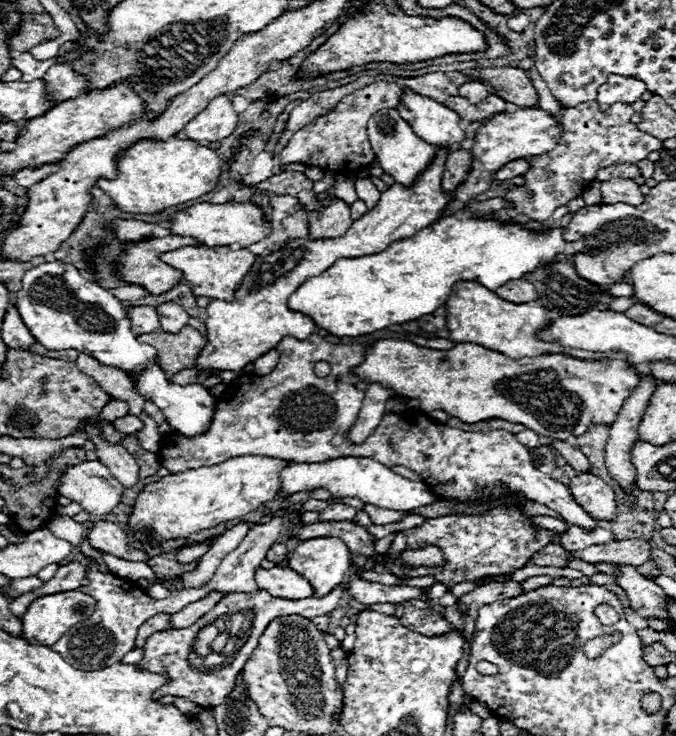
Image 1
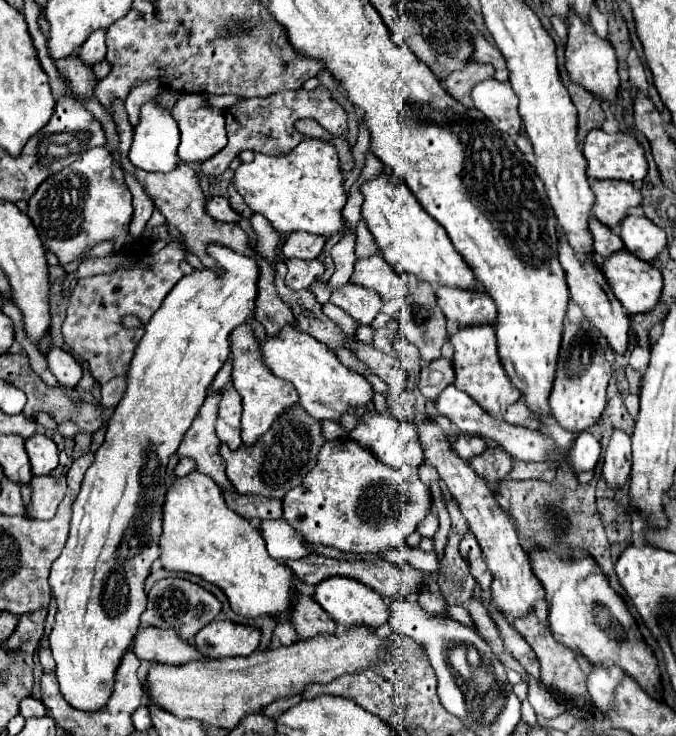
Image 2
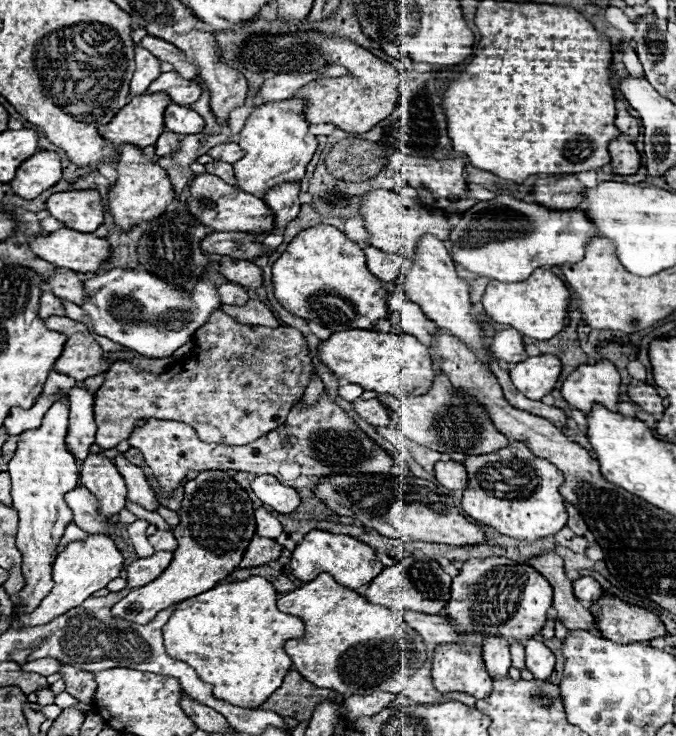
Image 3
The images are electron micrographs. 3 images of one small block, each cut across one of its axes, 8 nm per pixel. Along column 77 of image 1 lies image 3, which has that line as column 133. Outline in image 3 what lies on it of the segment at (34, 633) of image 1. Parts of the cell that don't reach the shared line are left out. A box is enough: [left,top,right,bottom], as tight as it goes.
[112,470,256,624]

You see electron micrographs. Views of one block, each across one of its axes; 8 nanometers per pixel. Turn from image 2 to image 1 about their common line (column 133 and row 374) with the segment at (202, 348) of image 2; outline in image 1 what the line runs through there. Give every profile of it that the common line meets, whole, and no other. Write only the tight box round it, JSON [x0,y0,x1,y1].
[356,340,640,440]

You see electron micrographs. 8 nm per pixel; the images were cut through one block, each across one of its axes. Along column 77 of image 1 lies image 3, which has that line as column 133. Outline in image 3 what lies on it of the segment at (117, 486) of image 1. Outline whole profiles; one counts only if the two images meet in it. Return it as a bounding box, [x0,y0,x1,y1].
[114,454,158,512]

